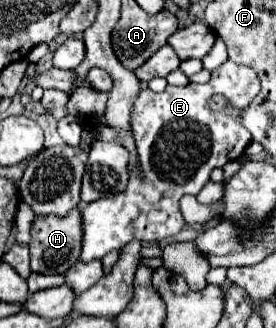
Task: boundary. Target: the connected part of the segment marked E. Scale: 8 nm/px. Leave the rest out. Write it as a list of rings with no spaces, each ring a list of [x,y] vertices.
[[[225,61],[211,73],[209,83],[197,85],[189,83],[185,87],[167,85],[163,93],[155,93],[151,89],[143,89],[131,109],[131,131],[137,147],[137,163],[131,165],[131,179],[123,193],[103,197],[89,205],[81,205],[83,213],[83,251],[81,261],[103,259],[111,251],[121,251],[133,239],[137,241],[161,241],[177,235],[183,229],[183,217],[179,211],[179,199],[183,195],[197,195],[203,185],[209,181],[209,175],[215,167],[223,167],[229,161],[235,161],[243,155],[245,147],[251,143],[251,135],[237,119],[231,119],[221,113],[211,113],[207,109],[207,101],[213,95],[223,95],[235,107],[247,107],[260,91],[260,80],[257,73],[247,67]]]

